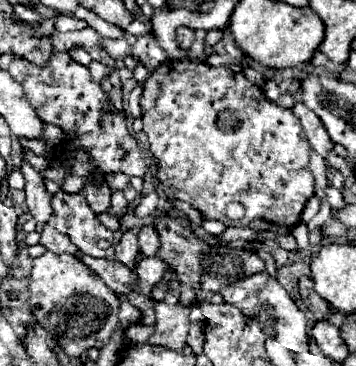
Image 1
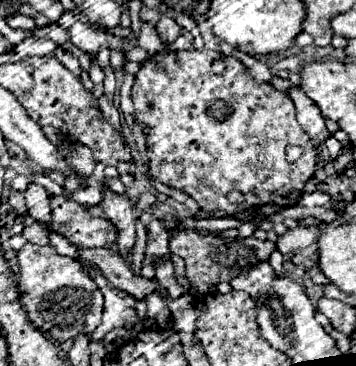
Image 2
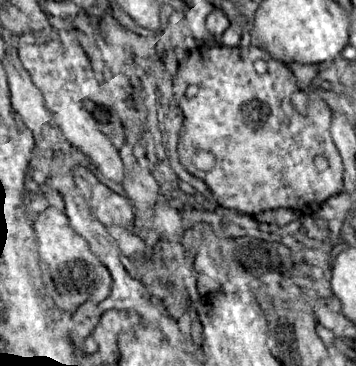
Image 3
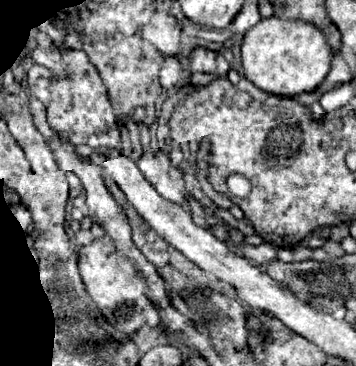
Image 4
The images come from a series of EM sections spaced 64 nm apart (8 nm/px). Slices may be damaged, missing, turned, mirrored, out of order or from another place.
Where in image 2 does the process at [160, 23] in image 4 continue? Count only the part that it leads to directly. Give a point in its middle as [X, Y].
[95, 5]

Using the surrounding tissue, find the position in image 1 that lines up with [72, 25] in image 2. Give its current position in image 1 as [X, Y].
[88, 26]

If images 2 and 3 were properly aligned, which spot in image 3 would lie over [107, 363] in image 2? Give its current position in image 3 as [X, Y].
[104, 340]

